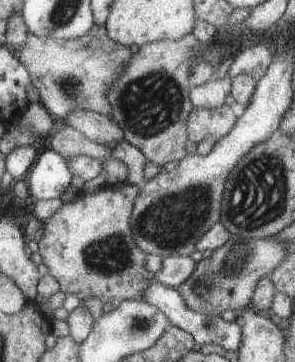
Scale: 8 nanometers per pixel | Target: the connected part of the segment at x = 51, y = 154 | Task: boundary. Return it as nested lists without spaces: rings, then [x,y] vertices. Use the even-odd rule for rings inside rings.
[[[53,149],[45,150],[27,176],[28,191],[35,200],[59,198],[76,180],[69,162]]]

